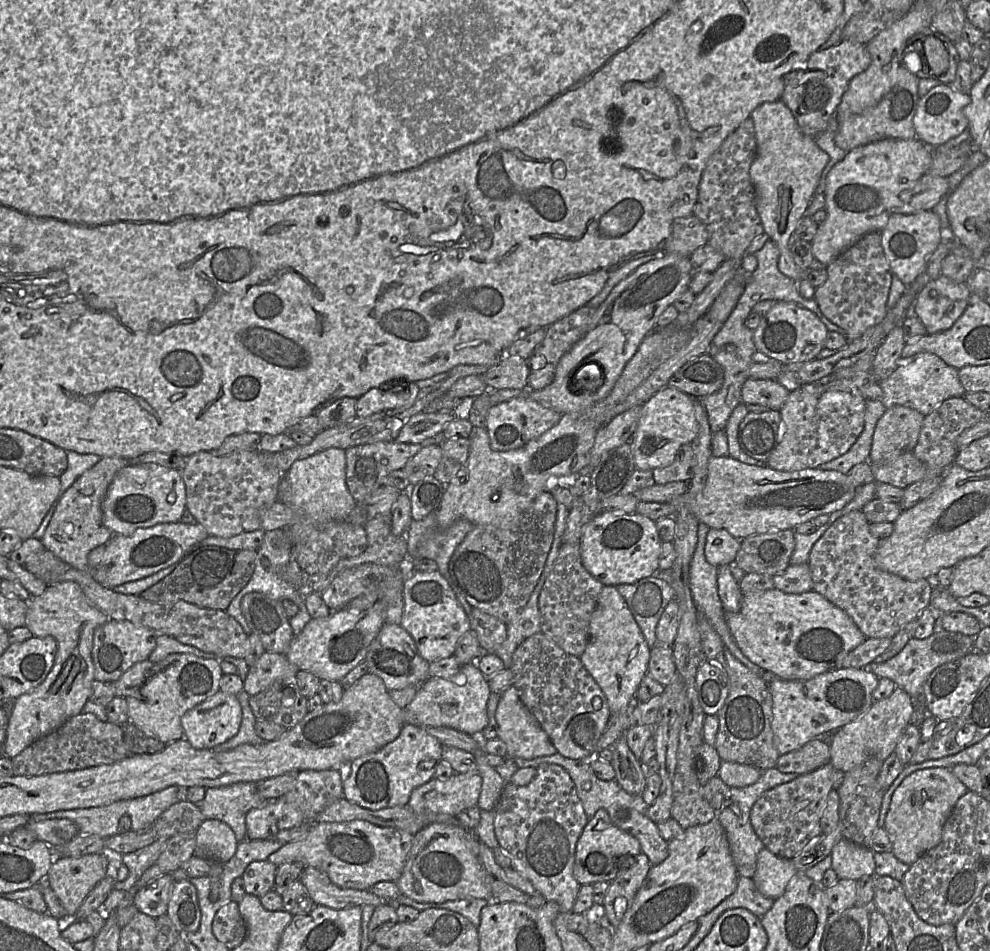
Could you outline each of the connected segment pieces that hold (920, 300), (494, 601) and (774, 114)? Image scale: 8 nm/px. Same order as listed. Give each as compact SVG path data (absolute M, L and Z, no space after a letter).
M940 275L929 281L917 294L913 314L922 322L928 334L945 331L953 326L955 321L965 311L971 292L967 283L958 283Z
M542 491L518 517L515 525L498 528L476 525L454 551L449 571L455 587L470 606L508 625L526 606L542 574L551 549L557 501Z
M781 100L761 104L752 112L750 118L754 122L757 142L757 154L750 167L756 209L765 233L779 249L779 270L799 282L805 277L805 271L793 259L790 239L815 197L829 156L817 145L814 137L802 132L791 110Z

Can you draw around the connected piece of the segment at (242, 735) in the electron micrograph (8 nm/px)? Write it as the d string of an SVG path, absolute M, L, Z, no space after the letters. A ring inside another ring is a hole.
M243 690L236 696L242 709L242 720L239 731L234 737L212 748L213 751L227 751L242 744L259 745L265 743L255 731L256 718L249 704L250 695Z

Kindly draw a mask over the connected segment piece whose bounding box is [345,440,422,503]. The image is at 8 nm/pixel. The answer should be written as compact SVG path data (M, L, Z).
M379 440L346 449L346 484L354 500L357 503L365 500L384 485L384 479L391 472L404 469L408 460L421 448L421 444Z

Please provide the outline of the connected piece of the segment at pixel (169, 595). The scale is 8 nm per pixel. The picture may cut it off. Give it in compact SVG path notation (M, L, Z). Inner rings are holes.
M219 546L193 547L165 578L139 596L156 604L185 601L201 608L226 611L233 598L253 576L258 553L255 550L231 550Z

